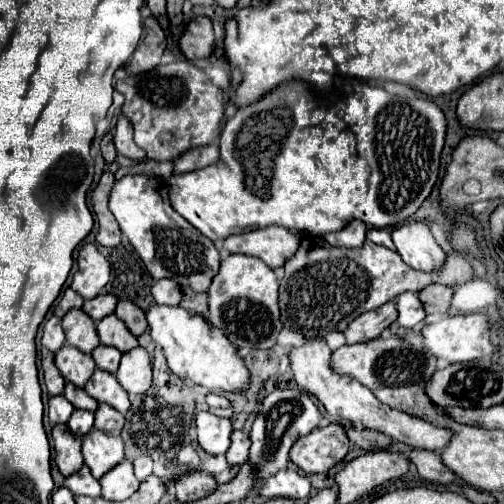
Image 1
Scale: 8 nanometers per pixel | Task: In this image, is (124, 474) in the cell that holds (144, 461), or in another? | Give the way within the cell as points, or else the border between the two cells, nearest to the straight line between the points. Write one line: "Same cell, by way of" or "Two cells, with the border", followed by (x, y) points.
Two cells, with the border (133, 462), (136, 478), (139, 481), (141, 481)

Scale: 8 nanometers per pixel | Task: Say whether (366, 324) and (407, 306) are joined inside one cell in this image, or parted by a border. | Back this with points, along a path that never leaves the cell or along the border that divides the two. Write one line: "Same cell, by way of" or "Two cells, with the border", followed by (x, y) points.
Two cells, with the border (395, 301), (396, 308), (398, 309), (398, 317), (395, 321), (395, 324)

